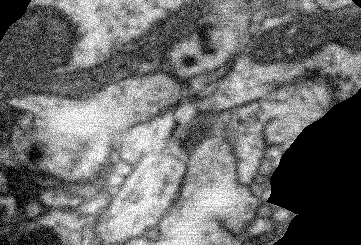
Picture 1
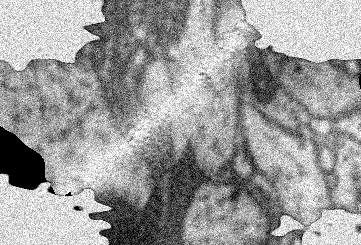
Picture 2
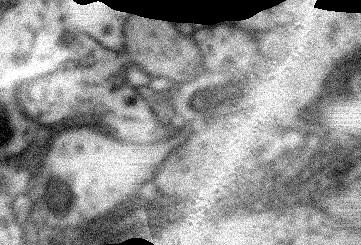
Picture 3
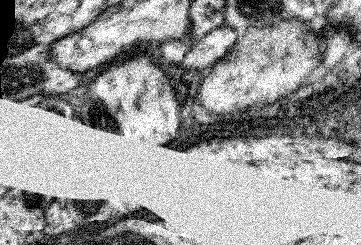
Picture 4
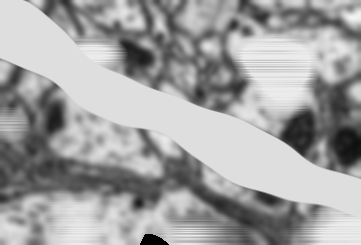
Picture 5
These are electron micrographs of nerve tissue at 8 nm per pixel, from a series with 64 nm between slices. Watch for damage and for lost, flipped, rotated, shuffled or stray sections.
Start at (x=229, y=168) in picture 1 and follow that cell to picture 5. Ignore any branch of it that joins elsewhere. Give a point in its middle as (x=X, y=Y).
(x=212, y=7)

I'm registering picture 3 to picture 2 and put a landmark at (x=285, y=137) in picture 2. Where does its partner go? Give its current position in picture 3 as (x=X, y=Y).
(x=146, y=108)

